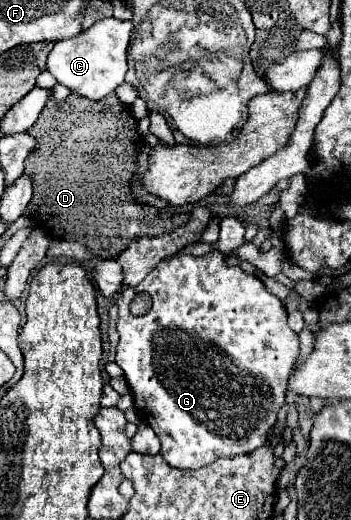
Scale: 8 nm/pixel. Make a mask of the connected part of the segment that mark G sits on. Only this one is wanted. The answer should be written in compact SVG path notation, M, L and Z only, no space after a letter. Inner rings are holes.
M213 250L205 256L185 254L185 256L177 256L169 262L161 262L151 274L147 274L147 278L141 284L123 288L115 304L119 308L119 320L117 320L119 346L117 346L115 362L121 366L121 370L125 374L125 380L129 384L139 418L155 430L155 434L161 440L161 456L173 468L201 468L201 466L205 466L217 458L223 458L223 456L237 456L237 454L253 452L253 448L259 448L269 440L267 434L275 426L279 408L285 404L287 378L293 370L293 364L299 358L299 336L287 324L287 310L285 310L283 302L275 294L271 294L259 278L243 272L239 266L227 266L225 256L219 250ZM139 292L147 292L151 296L153 304L151 304L151 310L147 314L133 316L131 302Z

